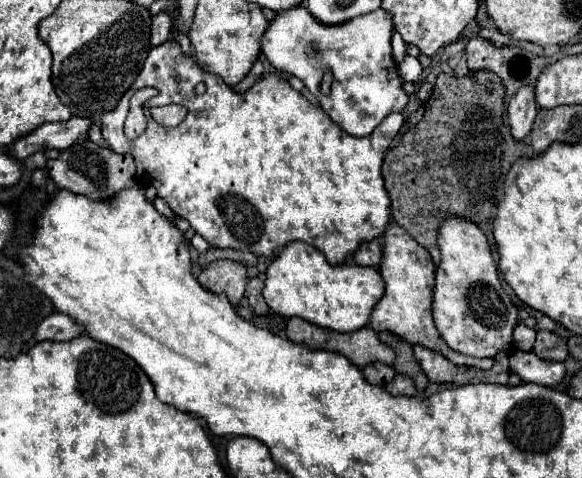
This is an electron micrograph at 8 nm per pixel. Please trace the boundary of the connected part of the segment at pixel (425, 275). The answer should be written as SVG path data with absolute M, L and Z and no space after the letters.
M390 223L390 227L384 231L382 243L384 243L384 253L382 253L382 263L380 263L380 275L386 283L386 293L372 311L370 327L374 327L378 333L380 331L394 333L394 335L402 337L404 341L408 341L410 345L422 345L426 349L432 349L456 365L490 369L494 365L494 359L472 359L472 357L460 355L460 353L452 351L446 345L446 341L440 337L440 333L432 321L432 289L434 289L436 265L430 261L430 253L422 245L418 245L396 223Z

